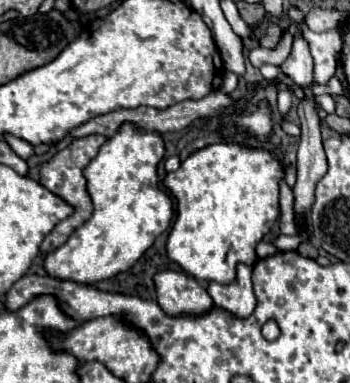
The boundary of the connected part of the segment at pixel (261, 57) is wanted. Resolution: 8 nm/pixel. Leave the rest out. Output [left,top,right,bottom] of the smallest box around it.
[249,32,293,68]

